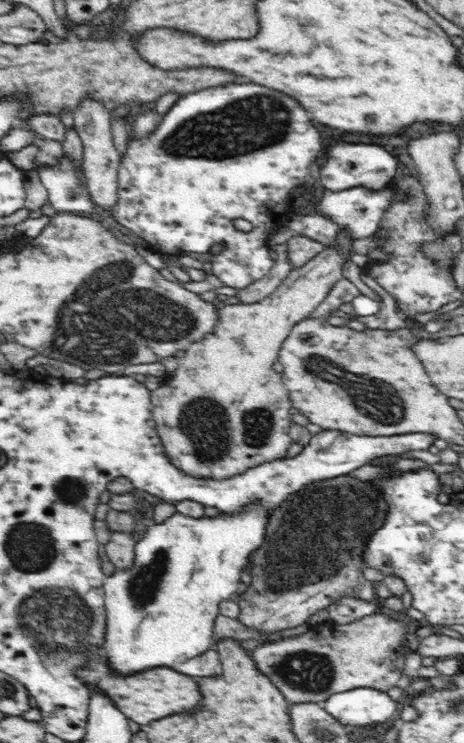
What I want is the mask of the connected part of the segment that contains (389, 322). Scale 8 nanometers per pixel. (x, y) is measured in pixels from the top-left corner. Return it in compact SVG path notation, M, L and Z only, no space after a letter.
M364 272L360 274L360 279L362 282L369 287L376 295L381 297L381 308L378 310L376 314L370 314L370 316L359 316L357 320L364 323L366 328L372 328L372 329L381 329L381 330L396 330L400 328L408 328L412 330L412 333L414 336L416 336L419 340L427 339L429 337L429 333L427 333L423 327L416 328L416 326L411 326L411 323L407 321L405 318L400 318L397 313L397 304L374 280L374 278L370 278L367 274Z

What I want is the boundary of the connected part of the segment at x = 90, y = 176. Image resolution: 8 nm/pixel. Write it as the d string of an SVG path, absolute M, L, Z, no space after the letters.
M82 100L74 112L74 126L83 142L83 157L80 166L87 179L87 191L96 205L102 206L104 212L114 208L118 200L118 171L121 157L114 147L110 132L110 114L98 100Z

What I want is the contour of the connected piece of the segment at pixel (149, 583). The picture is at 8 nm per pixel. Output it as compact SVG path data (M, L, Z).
M258 501L250 503L241 511L233 512L234 514L218 514L216 518L203 517L194 519L192 516L183 516L176 512L167 520L162 520L162 524L154 524L149 528L149 531L142 536L142 539L136 542L134 546L134 562L130 568L114 571L111 575L107 576L103 582L104 600L105 600L105 615L106 621L106 644L104 650L108 654L108 662L114 670L118 670L118 675L132 675L134 672L146 670L146 668L156 668L156 666L172 666L178 664L182 660L188 660L192 656L200 656L204 654L210 646L212 646L212 638L214 636L214 624L216 617L219 615L219 604L228 600L234 592L238 590L240 584L240 576L245 568L249 566L250 555L253 554L256 548L262 546L264 536L266 536L267 523L272 512L266 509L264 505L260 505Z

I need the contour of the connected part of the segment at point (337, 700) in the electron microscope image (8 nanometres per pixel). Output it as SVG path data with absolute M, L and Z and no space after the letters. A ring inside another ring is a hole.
M354 688L329 696L320 706L336 721L348 726L382 724L397 717L402 703L394 701L387 692L374 688Z

